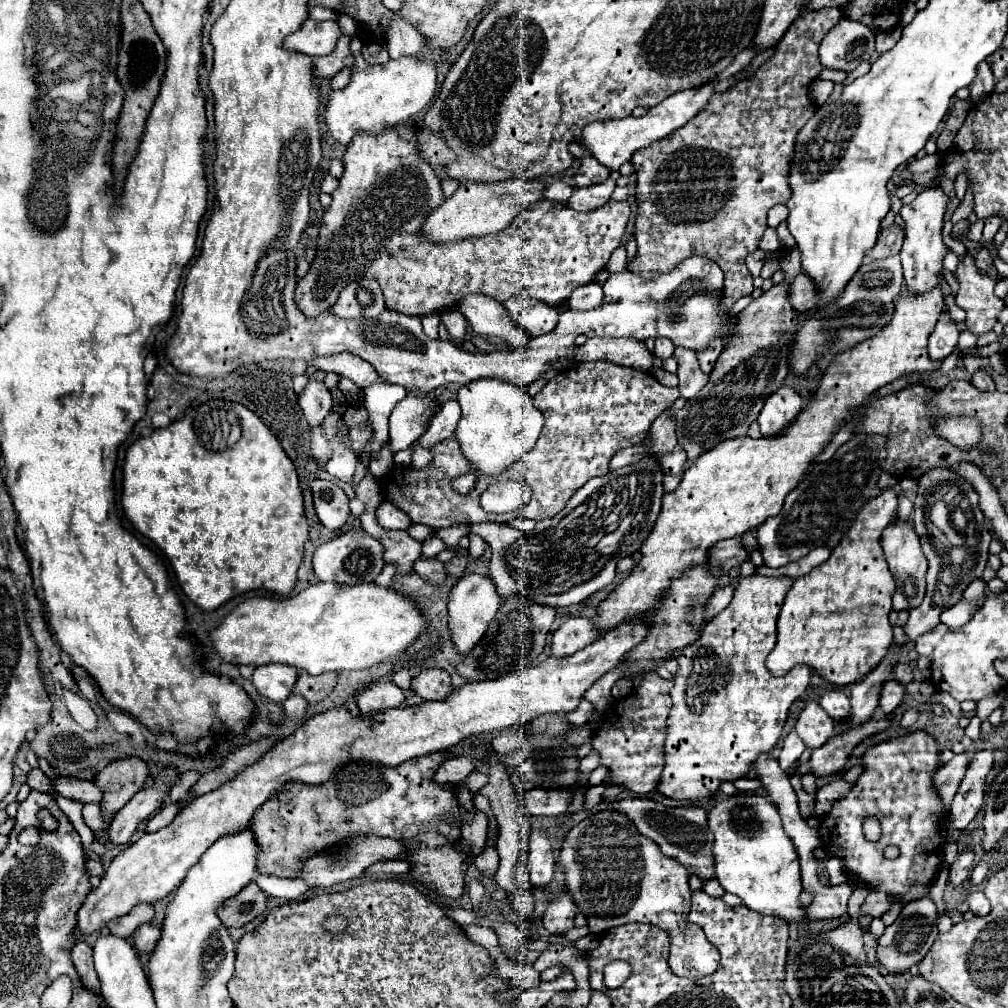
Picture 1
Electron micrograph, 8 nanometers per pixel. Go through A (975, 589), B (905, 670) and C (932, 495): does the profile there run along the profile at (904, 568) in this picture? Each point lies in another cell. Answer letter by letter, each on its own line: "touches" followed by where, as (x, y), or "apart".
A: apart
B: apart
C: touches (927, 566)

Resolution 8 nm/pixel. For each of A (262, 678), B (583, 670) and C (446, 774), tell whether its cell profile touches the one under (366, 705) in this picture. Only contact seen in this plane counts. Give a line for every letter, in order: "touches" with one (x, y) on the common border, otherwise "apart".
A: apart
B: touches (386, 710)
C: apart

